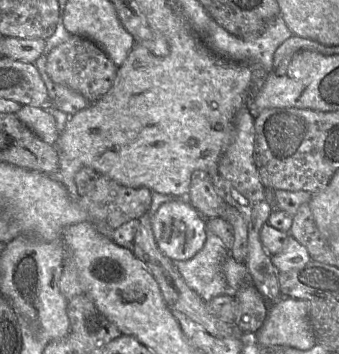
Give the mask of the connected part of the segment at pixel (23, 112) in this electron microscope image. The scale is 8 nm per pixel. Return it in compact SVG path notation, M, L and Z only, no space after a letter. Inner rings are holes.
M23 105L16 113L19 119L50 145L56 145L60 138L56 120L45 107Z

